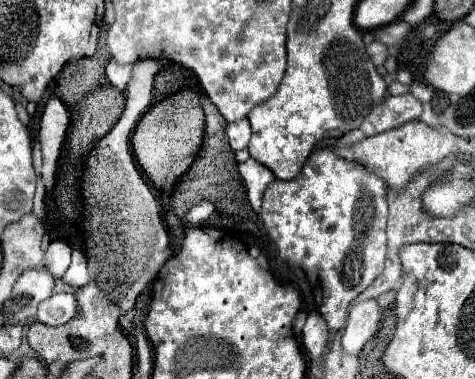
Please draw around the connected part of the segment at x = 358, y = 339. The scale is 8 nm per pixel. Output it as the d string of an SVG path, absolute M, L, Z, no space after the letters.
M361 300L351 306L347 316L347 326L343 330L341 346L347 354L359 354L363 346L379 330L381 308L375 300Z

